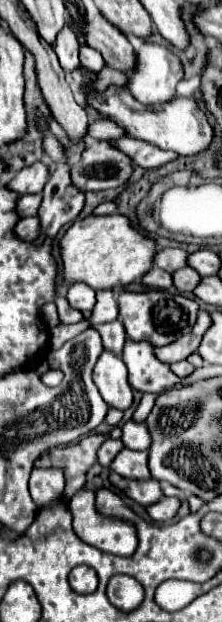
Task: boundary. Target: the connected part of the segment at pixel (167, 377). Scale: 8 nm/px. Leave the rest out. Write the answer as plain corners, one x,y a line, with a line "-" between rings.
125,341
123,347
123,361
129,369
129,383
131,387
143,393
161,393
165,387
183,381
191,383
201,375
191,375
187,379
179,379
167,363
161,363
155,357
155,347
149,341

